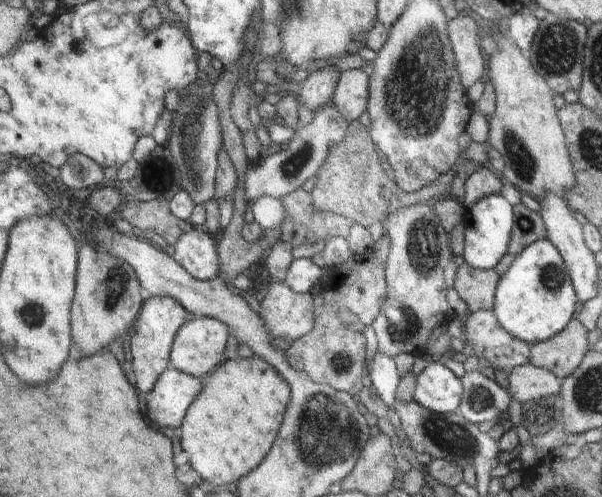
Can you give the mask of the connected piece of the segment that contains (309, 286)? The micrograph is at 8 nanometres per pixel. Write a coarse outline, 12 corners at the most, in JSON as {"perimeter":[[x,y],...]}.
{"perimeter":[[294,259],[284,283],[298,293],[316,293],[323,267]]}

